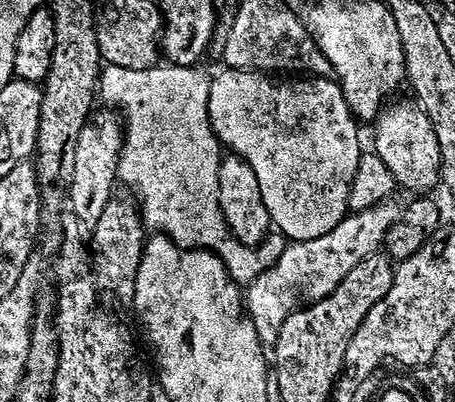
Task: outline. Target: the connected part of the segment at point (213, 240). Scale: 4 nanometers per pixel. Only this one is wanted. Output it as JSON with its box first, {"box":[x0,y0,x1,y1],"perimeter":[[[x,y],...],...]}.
{"box":[117,65,287,285],"perimeter":[[[194,65],[189,67],[189,111],[181,111],[181,119],[165,119],[165,115],[159,115],[157,111],[133,111],[133,143],[125,143],[121,146],[121,156],[118,161],[117,178],[123,184],[129,183],[129,187],[134,191],[132,194],[134,196],[141,195],[140,202],[143,204],[141,212],[141,221],[145,224],[146,228],[153,233],[163,233],[168,235],[174,243],[180,248],[189,249],[204,249],[207,251],[214,251],[214,253],[220,257],[225,263],[225,268],[229,271],[229,276],[234,279],[239,285],[248,285],[255,281],[255,277],[259,277],[263,272],[265,272],[266,267],[271,267],[279,261],[279,257],[283,253],[285,247],[287,246],[287,240],[284,235],[280,233],[270,233],[266,235],[265,240],[262,243],[258,243],[256,247],[248,247],[243,245],[238,241],[233,234],[229,231],[229,226],[227,221],[223,217],[223,213],[219,209],[219,161],[221,160],[223,154],[223,148],[220,143],[218,143],[213,130],[209,125],[209,81],[210,76],[208,74],[204,75],[201,72],[202,68],[200,66]]]}

